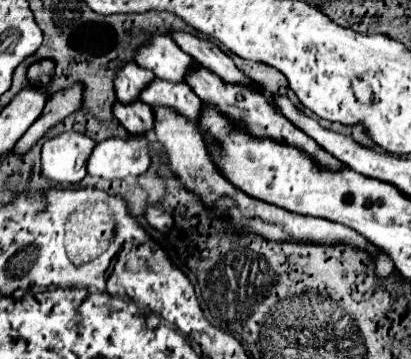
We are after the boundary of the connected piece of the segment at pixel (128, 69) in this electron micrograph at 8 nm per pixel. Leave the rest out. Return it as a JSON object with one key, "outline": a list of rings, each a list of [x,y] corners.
{"outline":[[[128,63],[120,69],[120,73],[116,75],[116,99],[120,103],[132,103],[140,99],[140,93],[144,87],[150,85],[150,81],[154,79],[152,71],[138,67],[136,63]]]}

